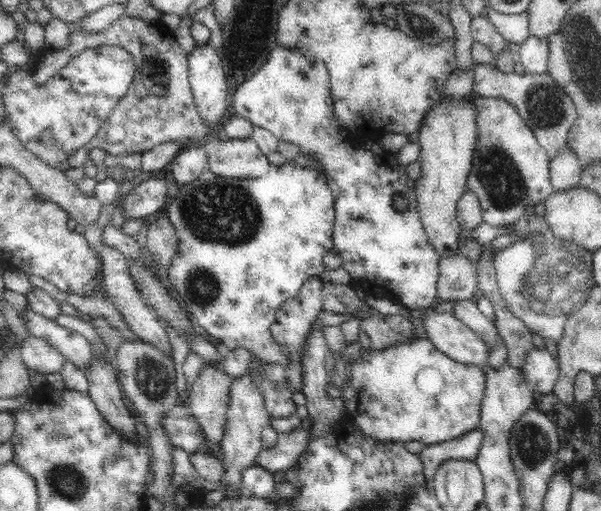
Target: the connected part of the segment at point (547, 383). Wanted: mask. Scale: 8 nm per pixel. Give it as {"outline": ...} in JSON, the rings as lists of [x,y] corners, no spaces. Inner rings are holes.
{"outline":[[[535,347],[526,355],[523,369],[531,388],[546,395],[553,392],[559,377],[559,367],[557,358],[546,349]]]}

